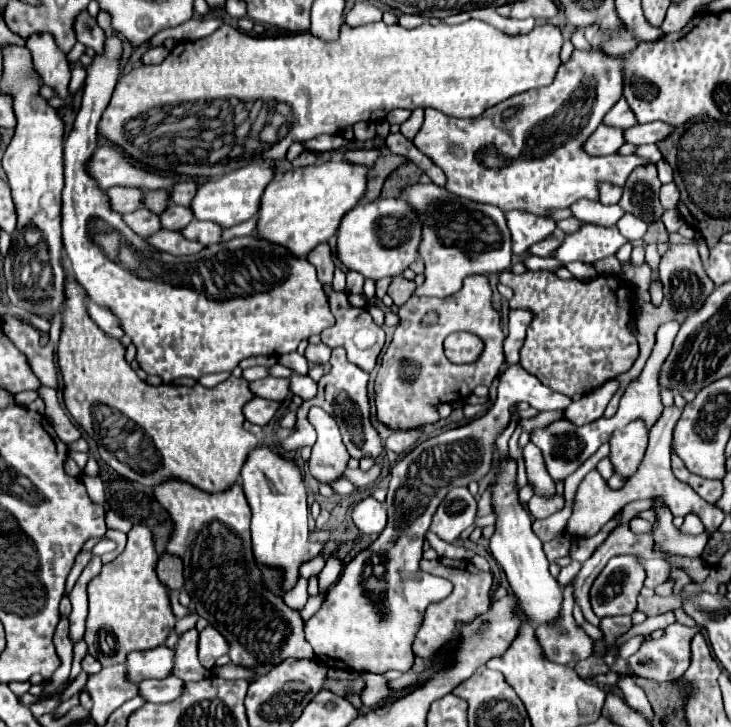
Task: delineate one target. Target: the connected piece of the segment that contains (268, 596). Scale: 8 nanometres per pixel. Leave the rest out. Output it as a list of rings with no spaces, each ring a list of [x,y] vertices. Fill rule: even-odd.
[[[165,480],[153,488],[153,494],[175,524],[167,552],[181,556],[185,566],[185,590],[197,614],[225,632],[231,660],[263,676],[289,656],[313,658],[315,654],[305,640],[299,612],[285,606],[281,596],[267,590],[261,582],[261,572],[251,552],[251,512],[241,484],[235,482],[223,492],[205,492],[199,488],[195,492],[193,486],[183,480]]]

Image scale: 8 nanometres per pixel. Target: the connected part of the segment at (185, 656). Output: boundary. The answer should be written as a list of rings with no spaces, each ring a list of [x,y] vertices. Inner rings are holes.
[[[191,628],[191,630],[187,630],[179,638],[179,644],[175,648],[175,652],[177,652],[177,664],[175,664],[173,674],[179,676],[185,682],[189,682],[189,680],[203,680],[205,676],[211,674],[209,670],[203,670],[199,666],[199,660],[197,660],[197,642],[199,642],[199,632],[197,632],[197,628]]]

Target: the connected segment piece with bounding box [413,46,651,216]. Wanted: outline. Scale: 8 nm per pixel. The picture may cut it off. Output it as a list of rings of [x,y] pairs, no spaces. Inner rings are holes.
[[[593,46],[589,52],[575,50],[569,64],[561,66],[555,82],[551,86],[529,90],[517,94],[485,112],[481,118],[461,120],[447,116],[439,110],[427,108],[425,122],[419,134],[415,136],[415,146],[429,156],[447,176],[447,190],[455,196],[495,204],[503,212],[523,210],[537,216],[551,216],[553,210],[569,208],[581,198],[599,200],[599,184],[609,182],[613,186],[625,186],[629,174],[639,166],[649,166],[649,160],[635,154],[609,156],[589,156],[583,150],[585,140],[597,130],[603,122],[603,116],[615,106],[623,96],[623,60],[619,56],[607,56],[601,52],[601,46]]]

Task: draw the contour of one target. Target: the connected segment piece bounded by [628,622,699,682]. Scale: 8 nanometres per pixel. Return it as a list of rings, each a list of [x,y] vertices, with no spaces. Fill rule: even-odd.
[[[671,624],[671,640],[645,640],[637,654],[629,657],[629,668],[639,678],[657,682],[677,680],[689,668],[689,644],[699,628]]]

